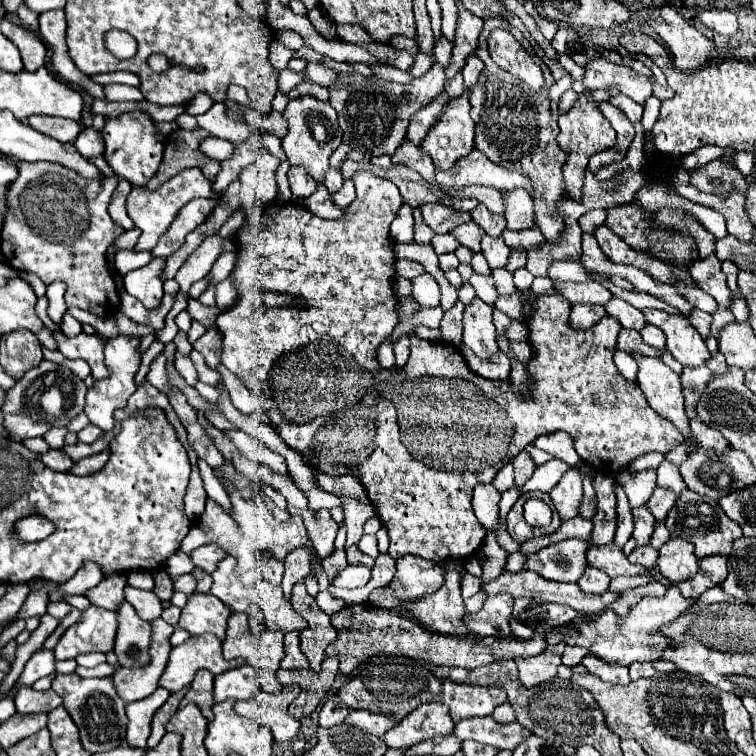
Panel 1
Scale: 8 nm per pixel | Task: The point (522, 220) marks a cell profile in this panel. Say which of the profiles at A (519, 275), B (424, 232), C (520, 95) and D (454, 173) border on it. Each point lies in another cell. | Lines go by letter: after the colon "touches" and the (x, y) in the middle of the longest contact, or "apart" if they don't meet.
A: apart
B: apart
C: touches (533, 208)
D: touches (516, 187)

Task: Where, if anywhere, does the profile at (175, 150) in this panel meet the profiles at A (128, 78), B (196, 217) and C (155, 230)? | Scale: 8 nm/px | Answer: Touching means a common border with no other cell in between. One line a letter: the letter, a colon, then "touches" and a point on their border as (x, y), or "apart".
A: apart
B: apart
C: touches (178, 173)

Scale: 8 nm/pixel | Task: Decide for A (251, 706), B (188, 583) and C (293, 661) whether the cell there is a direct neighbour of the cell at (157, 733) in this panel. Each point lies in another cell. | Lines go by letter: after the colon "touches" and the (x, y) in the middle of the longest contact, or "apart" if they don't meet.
A: apart
B: apart
C: apart

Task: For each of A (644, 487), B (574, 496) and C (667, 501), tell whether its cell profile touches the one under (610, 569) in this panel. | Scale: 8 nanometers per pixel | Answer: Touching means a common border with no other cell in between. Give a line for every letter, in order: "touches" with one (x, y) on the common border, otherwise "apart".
A: apart
B: apart
C: apart

